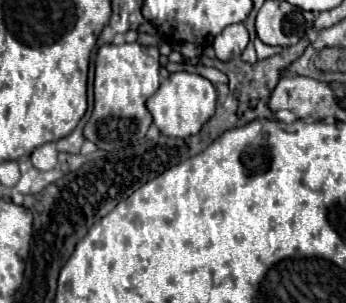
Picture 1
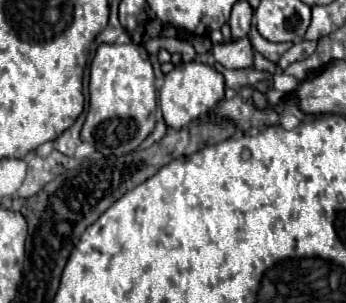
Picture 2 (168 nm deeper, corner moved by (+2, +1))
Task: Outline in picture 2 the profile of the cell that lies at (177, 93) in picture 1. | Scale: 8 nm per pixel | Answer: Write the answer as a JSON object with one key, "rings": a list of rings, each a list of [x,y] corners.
{"rings":[[[190,61],[190,63],[176,65],[164,77],[164,85],[160,89],[158,99],[160,99],[160,109],[166,125],[172,129],[182,129],[190,121],[212,111],[218,105],[218,101],[222,101],[222,97],[224,97],[224,75],[206,63]]]}

